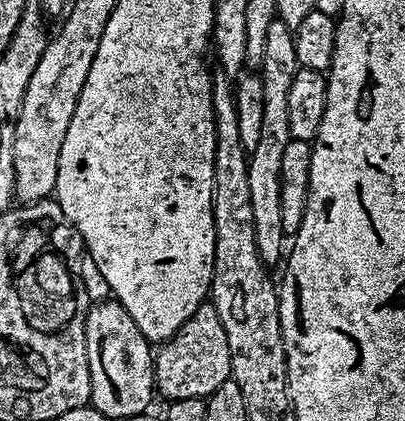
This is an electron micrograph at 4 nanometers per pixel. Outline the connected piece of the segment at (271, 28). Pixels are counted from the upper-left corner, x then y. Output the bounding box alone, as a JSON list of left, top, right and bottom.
[248,17,298,264]

